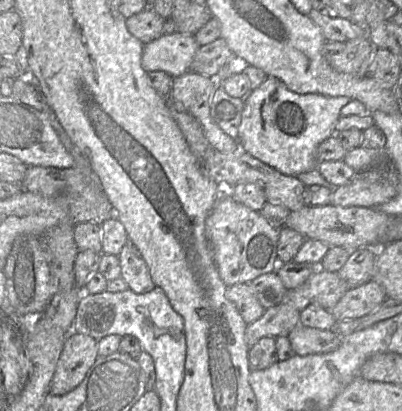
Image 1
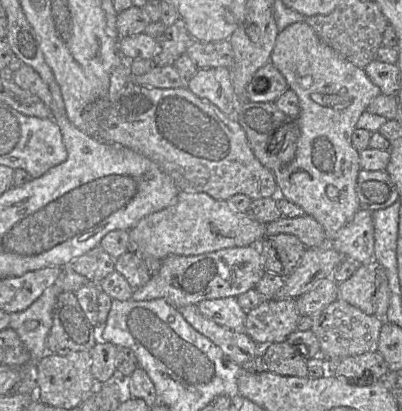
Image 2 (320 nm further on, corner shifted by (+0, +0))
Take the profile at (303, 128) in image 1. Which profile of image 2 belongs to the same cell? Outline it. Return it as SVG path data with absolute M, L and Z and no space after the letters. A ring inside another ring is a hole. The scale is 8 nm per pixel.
M306 21L292 23L279 31L270 62L284 76L289 89L297 94L300 105L300 113L294 119L298 130L295 157L286 166L273 173L278 186L278 195L300 206L306 215L317 220L324 228L327 244L327 241L334 239L337 232L361 209L356 183L362 168L359 152L352 144L352 134L357 128L361 114L381 91L369 79L364 69L357 67L324 43Z

